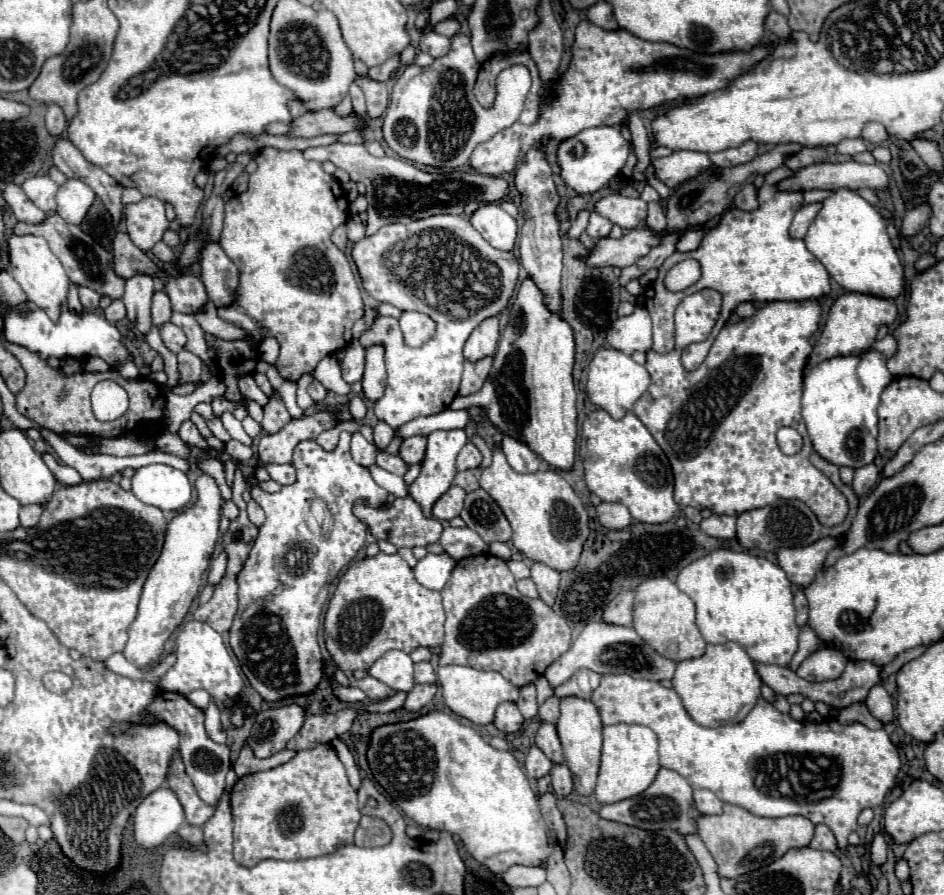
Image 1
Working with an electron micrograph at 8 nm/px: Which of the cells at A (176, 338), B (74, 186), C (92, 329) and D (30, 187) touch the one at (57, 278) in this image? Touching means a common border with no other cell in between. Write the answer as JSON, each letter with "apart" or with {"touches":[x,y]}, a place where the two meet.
{"A":"apart","B":"apart","C":{"touches":[45,311]},"D":"apart"}

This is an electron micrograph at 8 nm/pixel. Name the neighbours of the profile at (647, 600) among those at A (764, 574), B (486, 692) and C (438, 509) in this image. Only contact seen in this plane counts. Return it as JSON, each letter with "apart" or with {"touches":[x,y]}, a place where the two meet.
{"A":{"touches":[694,610]},"B":"apart","C":"apart"}

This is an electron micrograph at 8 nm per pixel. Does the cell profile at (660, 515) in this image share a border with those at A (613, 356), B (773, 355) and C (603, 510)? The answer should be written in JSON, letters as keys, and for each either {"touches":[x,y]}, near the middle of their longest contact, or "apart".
{"A":{"touches":[611,415]},"B":{"touches":[669,463]},"C":{"touches":[625,507]}}

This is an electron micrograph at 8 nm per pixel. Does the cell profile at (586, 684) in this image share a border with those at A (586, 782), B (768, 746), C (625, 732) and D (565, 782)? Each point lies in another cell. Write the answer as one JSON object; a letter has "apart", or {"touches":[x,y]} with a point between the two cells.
{"A":{"touches":[576,696]},"B":{"touches":[595,688]},"C":"apart","D":"apart"}

